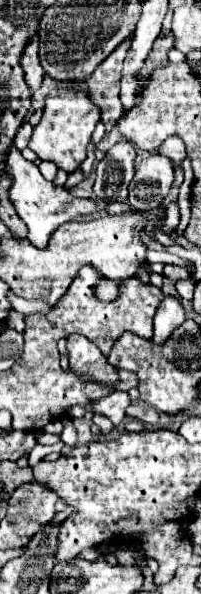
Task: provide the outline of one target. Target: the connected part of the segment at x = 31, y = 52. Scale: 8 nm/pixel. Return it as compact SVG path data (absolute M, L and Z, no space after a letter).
M33 36L33 38L27 42L27 46L25 46L23 54L21 54L19 64L21 64L23 72L25 72L25 82L27 82L29 90L35 92L35 90L41 86L41 80L43 80L43 76L45 76L45 72L43 72L43 68L41 68L41 64L39 64L37 36Z

